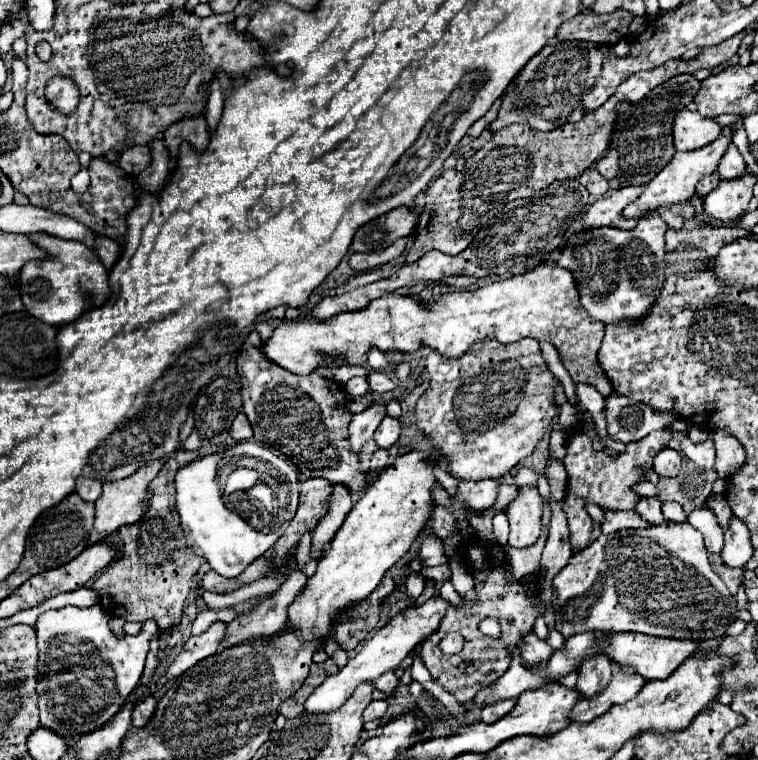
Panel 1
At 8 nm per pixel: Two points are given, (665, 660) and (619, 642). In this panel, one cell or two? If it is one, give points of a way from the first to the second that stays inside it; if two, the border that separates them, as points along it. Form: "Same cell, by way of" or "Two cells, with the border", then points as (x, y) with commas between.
Same cell, by way of (662, 657), (644, 646)

